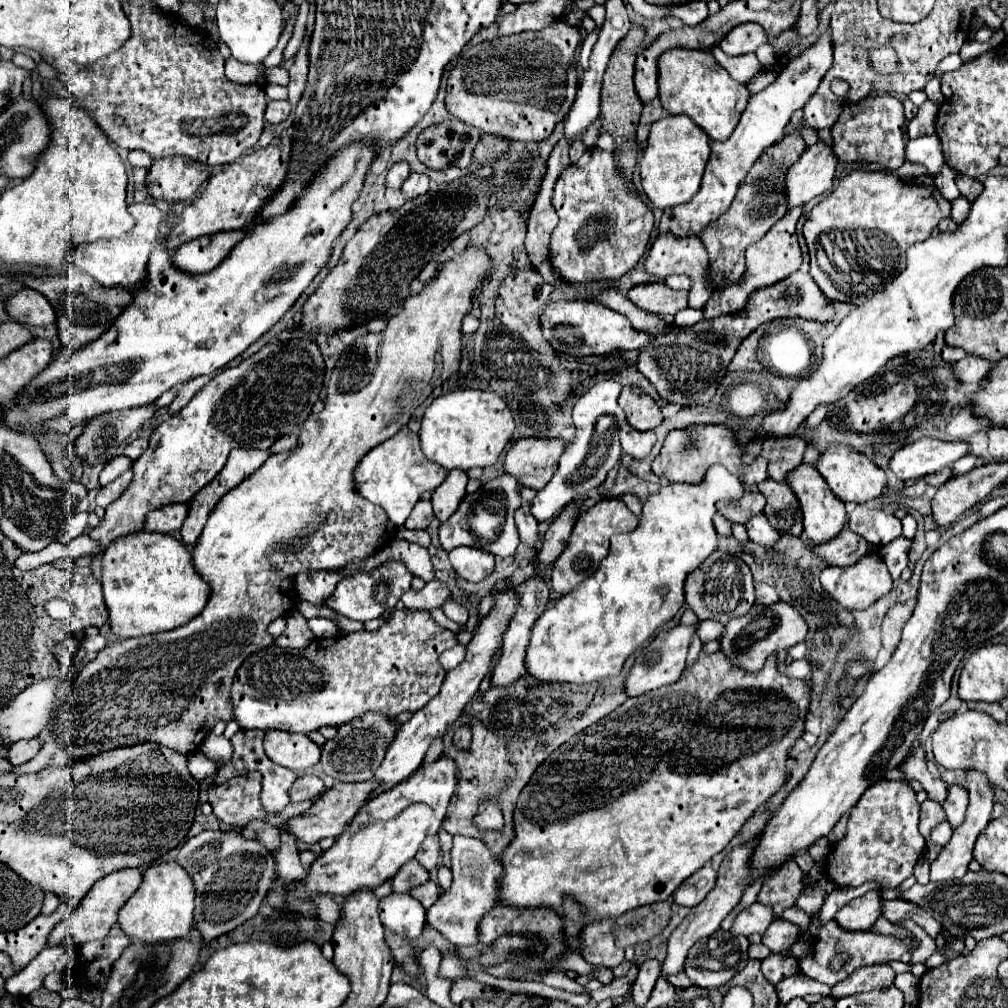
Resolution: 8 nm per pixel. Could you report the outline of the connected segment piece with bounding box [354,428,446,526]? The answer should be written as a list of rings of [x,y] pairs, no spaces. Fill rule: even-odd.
[[[402,428],[396,436],[378,444],[376,448],[372,448],[358,462],[358,466],[354,470],[356,492],[362,498],[382,506],[386,510],[388,518],[396,526],[404,524],[404,520],[412,512],[414,504],[418,502],[420,494],[436,490],[444,482],[444,478],[446,478],[446,470],[442,466],[426,460],[426,456],[422,454],[422,448],[420,448],[418,434],[410,432],[408,428]]]

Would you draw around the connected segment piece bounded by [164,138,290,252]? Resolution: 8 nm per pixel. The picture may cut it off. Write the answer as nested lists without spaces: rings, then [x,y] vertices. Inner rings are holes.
[[[274,138],[268,146],[262,146],[254,152],[250,152],[240,162],[224,164],[220,168],[220,172],[216,172],[208,180],[208,186],[202,190],[202,194],[198,198],[194,198],[182,210],[178,224],[166,236],[166,242],[164,242],[166,250],[174,252],[184,242],[190,242],[198,236],[206,236],[206,234],[214,234],[214,232],[222,232],[222,230],[244,228],[250,222],[254,222],[262,204],[282,184],[282,180],[286,176],[288,158],[290,158],[290,138]]]

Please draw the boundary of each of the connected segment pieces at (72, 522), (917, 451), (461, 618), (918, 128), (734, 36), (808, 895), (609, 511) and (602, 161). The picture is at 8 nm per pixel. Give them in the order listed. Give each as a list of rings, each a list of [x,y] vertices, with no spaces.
[[[80,513],[72,516],[66,522],[66,530],[62,536],[58,537],[58,542],[61,544],[68,544],[75,537],[84,533],[88,523],[88,513]]]
[[[922,438],[900,448],[890,458],[890,470],[902,482],[914,482],[922,476],[938,472],[968,454],[966,442],[944,442],[938,438]]]
[[[446,600],[446,602],[442,604],[442,610],[444,610],[444,614],[446,614],[448,618],[452,618],[454,622],[466,624],[466,620],[468,620],[468,612],[466,612],[466,608],[460,606],[460,604],[454,602],[454,600]]]
[[[926,100],[918,108],[918,114],[914,120],[909,121],[907,125],[907,134],[910,139],[916,139],[916,136],[932,135],[936,131],[936,114],[938,106],[930,100]]]
[[[746,22],[746,24],[740,24],[736,28],[732,28],[724,38],[722,42],[718,44],[724,54],[728,56],[740,56],[740,54],[748,54],[748,52],[756,52],[758,46],[766,44],[768,42],[768,36],[766,36],[766,30],[760,26],[760,24],[752,24],[752,22]]]
[[[822,878],[816,886],[806,888],[806,892],[800,892],[800,896],[798,896],[798,900],[796,900],[796,906],[798,906],[800,910],[804,910],[806,914],[814,914],[814,912],[820,910],[822,902],[824,902],[824,896],[830,894],[832,888],[836,888],[834,882],[828,880],[828,878]]]
[[[618,498],[600,500],[598,504],[594,504],[586,512],[582,512],[576,518],[576,524],[572,528],[572,534],[570,534],[570,540],[568,540],[564,552],[558,556],[558,560],[552,566],[552,588],[558,594],[572,592],[580,582],[584,582],[598,570],[600,560],[606,558],[606,554],[608,554],[610,536],[616,532],[630,532],[636,526],[638,526],[638,516],[634,516],[628,510],[628,506]]]
[[[588,148],[576,164],[568,166],[566,172],[558,176],[552,192],[552,206],[556,208],[560,220],[552,232],[548,260],[552,264],[554,276],[566,284],[616,280],[624,276],[644,256],[650,232],[654,230],[652,208],[644,204],[642,196],[634,188],[628,188],[628,178],[622,176],[620,168],[616,166],[614,154],[598,148]]]

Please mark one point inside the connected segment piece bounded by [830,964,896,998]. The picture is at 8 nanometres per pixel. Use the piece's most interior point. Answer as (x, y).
(867, 978)

